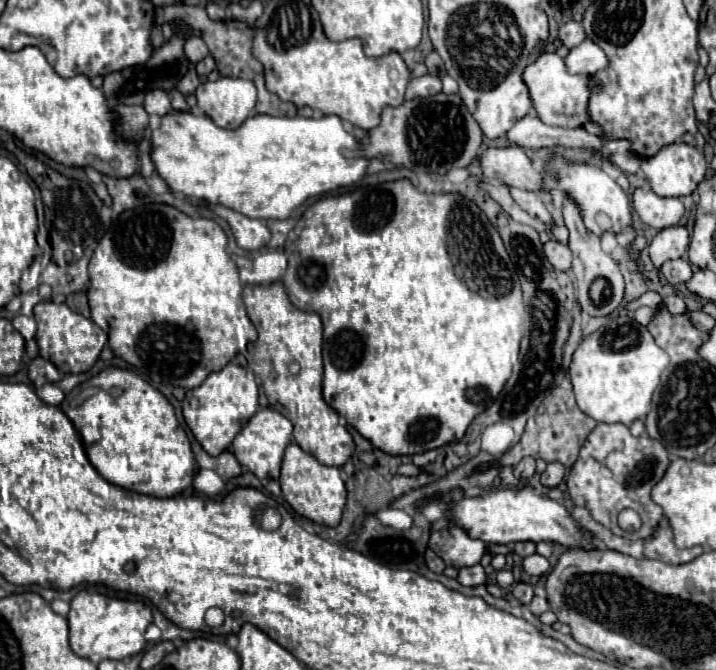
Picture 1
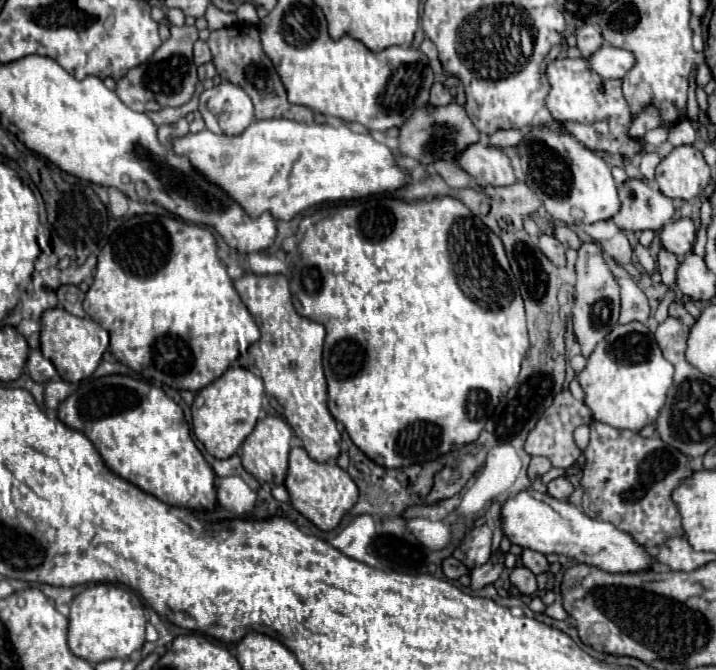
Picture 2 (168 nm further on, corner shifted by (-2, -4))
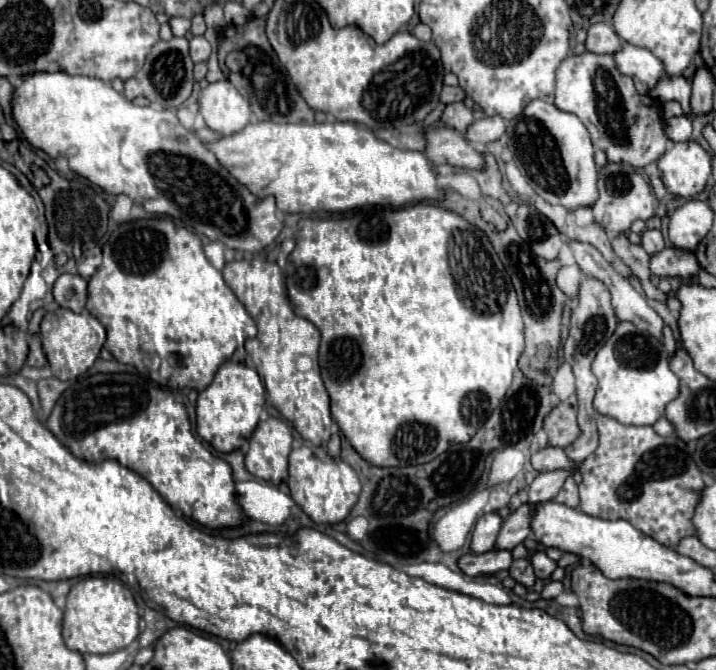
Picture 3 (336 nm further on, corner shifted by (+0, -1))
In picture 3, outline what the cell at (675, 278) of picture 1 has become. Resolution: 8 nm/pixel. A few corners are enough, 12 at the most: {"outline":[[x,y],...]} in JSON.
{"outline":[[657,229],[641,233],[641,245],[651,255],[665,247]]}

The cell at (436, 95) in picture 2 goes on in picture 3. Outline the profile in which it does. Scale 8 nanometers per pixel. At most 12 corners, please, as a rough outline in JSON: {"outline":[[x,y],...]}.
{"outline":[[443,87],[441,103],[463,101],[467,95],[461,87]]}

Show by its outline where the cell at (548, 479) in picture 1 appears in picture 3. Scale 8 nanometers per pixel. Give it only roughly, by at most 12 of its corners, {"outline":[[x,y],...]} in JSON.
{"outline":[[571,475],[555,501],[577,509],[579,491]]}

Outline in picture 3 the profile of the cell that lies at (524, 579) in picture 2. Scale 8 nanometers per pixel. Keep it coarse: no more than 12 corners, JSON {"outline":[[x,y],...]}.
{"outline":[[517,559],[509,567],[511,577],[529,589],[535,573],[529,559]]}

